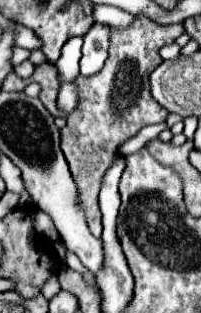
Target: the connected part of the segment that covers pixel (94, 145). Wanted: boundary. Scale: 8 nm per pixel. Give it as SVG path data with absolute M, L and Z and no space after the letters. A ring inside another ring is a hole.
M137 16L137 20L121 30L113 28L111 36L111 46L109 46L109 58L105 66L89 78L77 76L75 86L77 86L77 96L79 102L73 112L65 114L57 108L57 94L61 88L61 80L55 64L47 62L35 68L31 80L41 84L41 102L53 116L65 116L67 126L61 130L61 150L67 158L71 176L79 188L81 194L81 204L87 214L87 224L89 230L96 238L102 235L102 214L99 212L99 184L103 180L103 172L111 168L115 162L115 156L121 156L121 146L133 138L143 126L163 122L169 112L157 104L151 96L151 90L147 88L149 74L163 62L159 56L159 50L167 44L173 44L185 28L181 24L171 24L171 26L161 26L153 20L147 20L145 16ZM119 72L121 72L121 84L119 84Z

